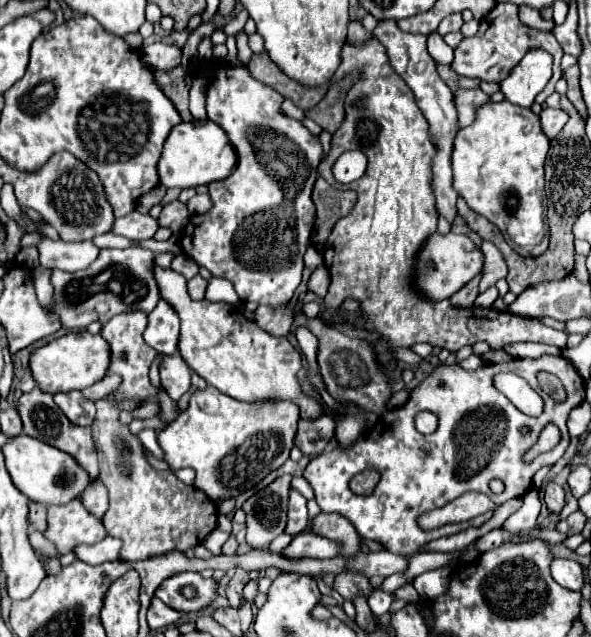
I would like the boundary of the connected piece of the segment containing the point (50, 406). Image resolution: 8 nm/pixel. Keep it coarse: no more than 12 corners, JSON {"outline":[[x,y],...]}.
{"outline":[[39,387],[23,393],[23,431],[99,477],[91,427],[73,425]]}

